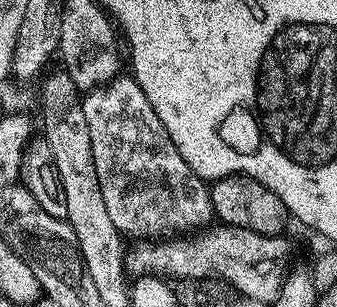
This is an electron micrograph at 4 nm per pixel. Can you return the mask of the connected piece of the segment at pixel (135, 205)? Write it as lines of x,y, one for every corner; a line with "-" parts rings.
134,77
111,78
102,86
85,91
82,106
105,207
109,219
123,236
127,239
166,238
177,230
190,230
193,226
206,226
215,221
207,183
188,168
184,156
180,156
176,144
172,144
164,124
160,124
160,116
156,116
152,104
148,104
148,96
144,96

